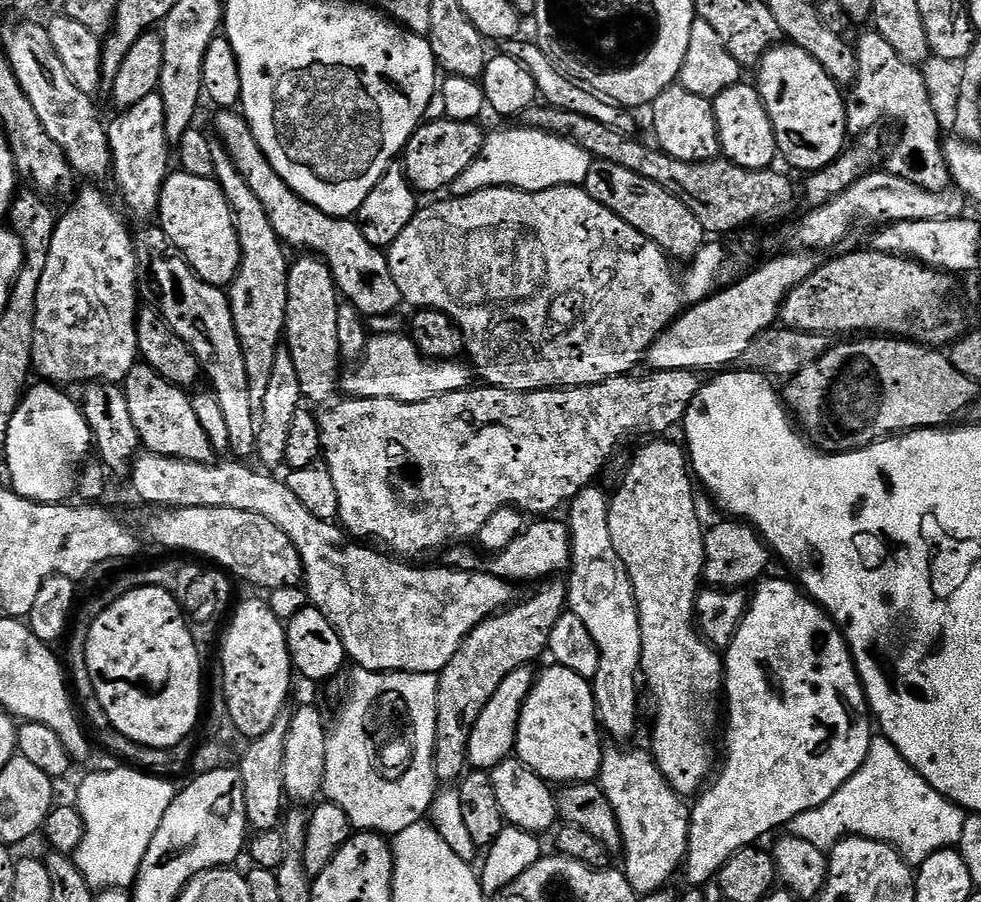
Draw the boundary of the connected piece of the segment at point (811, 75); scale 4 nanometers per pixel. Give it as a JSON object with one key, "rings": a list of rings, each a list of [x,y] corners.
{"rings":[[[791,42],[771,48],[760,61],[759,72],[760,97],[776,131],[776,147],[782,160],[803,174],[815,174],[833,164],[850,140],[848,105],[841,85],[833,82],[806,50]]]}

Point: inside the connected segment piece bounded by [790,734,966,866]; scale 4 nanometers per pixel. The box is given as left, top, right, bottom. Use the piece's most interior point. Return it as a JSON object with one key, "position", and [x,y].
{"position":[885,799]}

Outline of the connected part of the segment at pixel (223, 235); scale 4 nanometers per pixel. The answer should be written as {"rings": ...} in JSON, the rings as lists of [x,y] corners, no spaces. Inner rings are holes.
{"rings":[[[183,170],[173,171],[160,192],[158,224],[168,236],[169,244],[184,257],[197,276],[215,288],[231,285],[240,268],[240,243],[232,211],[215,179]]]}

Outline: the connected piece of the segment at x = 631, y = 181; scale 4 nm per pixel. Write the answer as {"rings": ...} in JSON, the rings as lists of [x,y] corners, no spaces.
{"rings":[[[608,160],[593,161],[584,187],[600,205],[604,205],[612,213],[618,214],[628,225],[638,229],[644,237],[654,241],[664,252],[668,253],[671,259],[691,261],[695,259],[697,253],[700,252],[700,249],[706,243],[708,233],[689,207],[683,206],[680,199],[674,197],[674,195],[670,194],[668,190],[663,189],[656,182],[642,178],[641,175],[635,174],[634,171],[628,170],[626,167],[618,166],[617,163],[611,163]]]}

